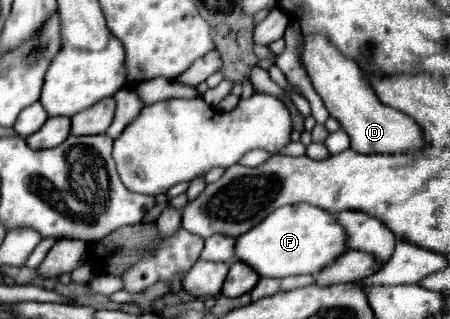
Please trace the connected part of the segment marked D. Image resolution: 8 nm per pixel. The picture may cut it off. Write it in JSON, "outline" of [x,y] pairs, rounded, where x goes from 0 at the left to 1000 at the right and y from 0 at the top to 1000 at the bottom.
{"outline":[[[669,107],[669,201],[691,245],[700,288],[722,320],[731,357],[753,376],[758,401],[780,433],[780,464],[802,483],[882,483],[882,476],[918,476],[940,464],[949,445],[940,433],[936,401],[904,370],[896,351],[873,351],[873,339],[856,339],[838,326],[838,301],[811,276],[811,251],[802,251],[802,226],[793,226],[793,194],[767,182],[722,107]]]}

